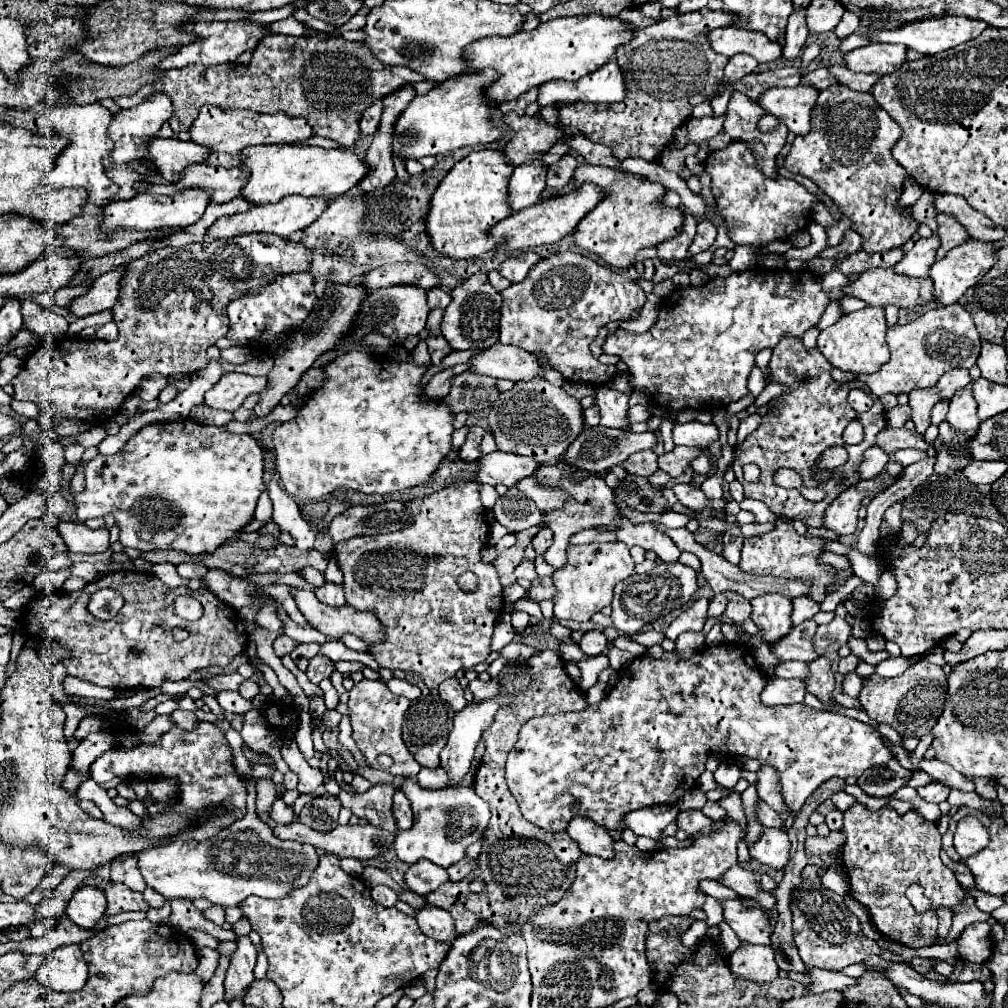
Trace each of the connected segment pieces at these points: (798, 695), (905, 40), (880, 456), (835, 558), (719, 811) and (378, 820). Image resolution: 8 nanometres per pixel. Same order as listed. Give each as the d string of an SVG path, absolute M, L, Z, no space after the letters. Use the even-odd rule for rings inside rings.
M768 679L768 685L762 691L762 701L766 705L792 705L804 703L806 685L802 679Z
M936 17L936 19L924 19L924 21L916 21L916 23L908 23L900 29L892 29L892 31L870 31L870 39L872 43L902 43L908 49L914 49L922 55L936 55L942 53L946 49L952 49L960 43L966 43L974 37L978 37L988 25L984 21L974 21L974 19L966 19L966 17Z
M872 445L866 453L864 453L864 461L860 465L860 477L862 479L870 479L870 477L876 477L884 465L886 465L888 457L886 457L886 451L880 449L878 445Z
M826 553L826 555L822 557L822 561L824 561L824 563L834 565L834 567L836 567L836 569L840 569L840 571L848 571L848 569L850 569L848 559L846 559L846 557L842 557L842 555L836 555L836 553Z
M706 801L706 805L704 805L702 813L704 813L706 817L714 819L714 821L718 821L718 819L724 819L724 817L726 817L726 809L724 809L724 807L720 807L720 805L718 805L718 803L714 803L714 801Z
M378 783L372 785L362 795L350 795L346 791L340 791L342 807L348 807L356 817L368 819L372 825L396 831L394 817L392 817L392 795L396 787L392 783Z

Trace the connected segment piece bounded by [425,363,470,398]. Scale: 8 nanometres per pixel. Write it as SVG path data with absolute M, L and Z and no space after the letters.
M462 363L462 365L454 365L454 367L448 367L448 369L442 369L426 385L426 396L434 398L446 397L446 393L450 391L450 385L452 385L454 375L460 375L464 371L470 371L470 363Z

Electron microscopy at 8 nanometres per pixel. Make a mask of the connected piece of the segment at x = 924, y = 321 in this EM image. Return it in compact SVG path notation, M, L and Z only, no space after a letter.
M958 303L926 311L906 325L894 325L888 331L886 341L892 353L890 361L872 375L858 375L858 379L864 381L878 397L886 393L900 395L910 393L912 389L934 387L944 373L956 367L972 369L982 345L970 313Z

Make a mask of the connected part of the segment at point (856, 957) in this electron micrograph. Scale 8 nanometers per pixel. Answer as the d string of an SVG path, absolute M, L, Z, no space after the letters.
M802 881L798 889L792 891L790 899L792 911L792 931L794 943L798 947L800 959L804 961L806 969L828 969L828 971L842 971L852 963L860 963L870 955L886 957L886 961L904 961L898 955L882 949L878 941L868 939L862 933L860 921L854 913L848 911L844 899L834 891L824 889L818 881Z

